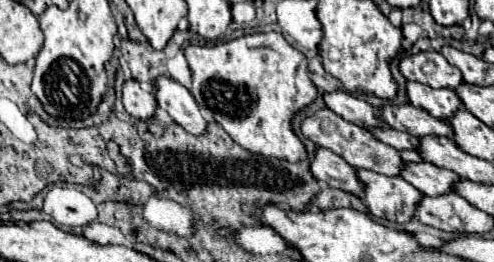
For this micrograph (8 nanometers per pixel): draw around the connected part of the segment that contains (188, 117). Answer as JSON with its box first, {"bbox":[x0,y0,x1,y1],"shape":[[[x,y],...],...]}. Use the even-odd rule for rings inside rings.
{"bbox":[153,75,207,135],"shape":[[[159,75],[155,79],[153,95],[159,107],[165,109],[173,117],[173,121],[179,123],[183,129],[187,129],[193,135],[205,133],[207,121],[201,117],[201,111],[187,87],[183,87],[175,79]]]}

